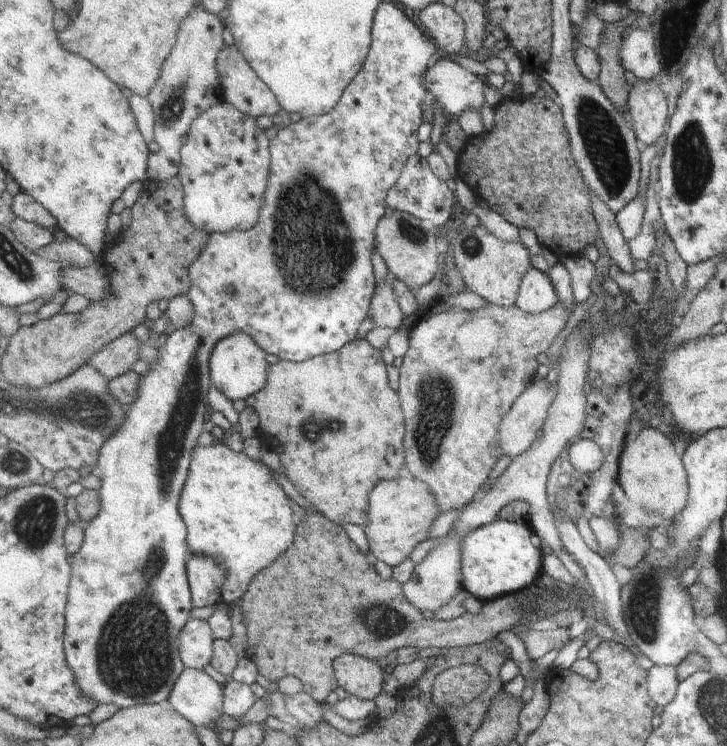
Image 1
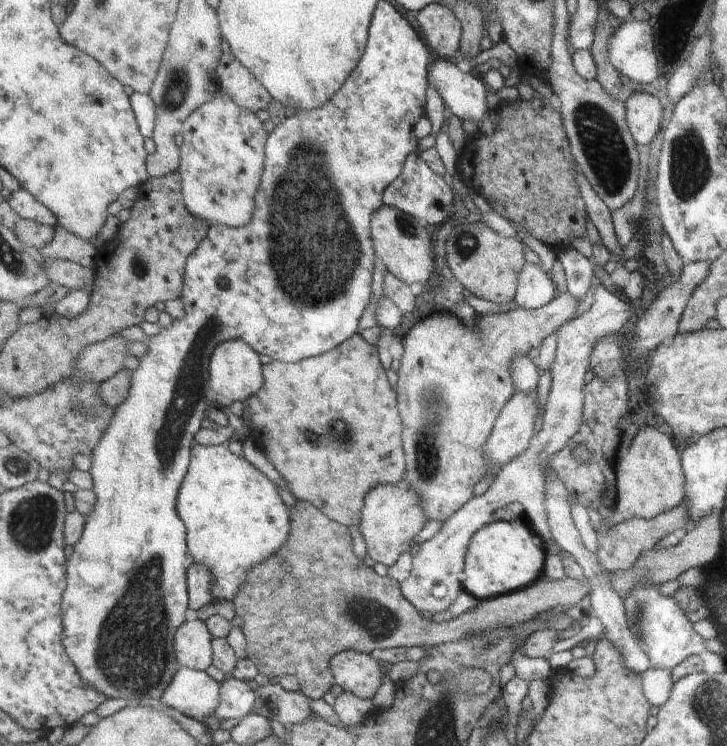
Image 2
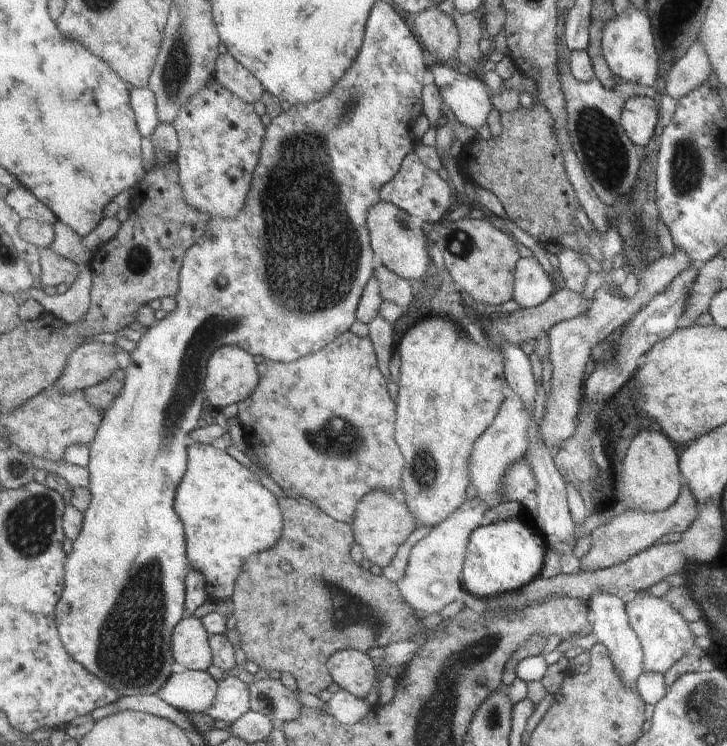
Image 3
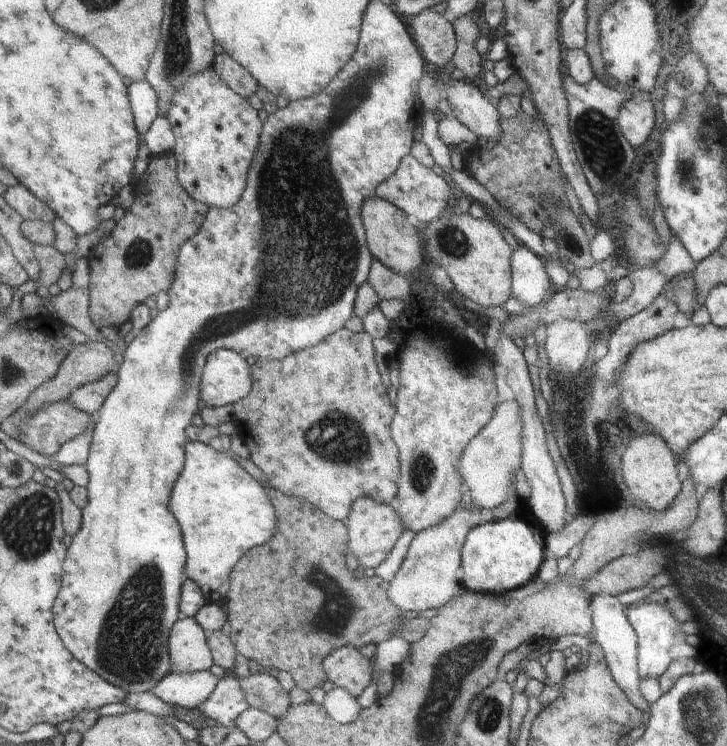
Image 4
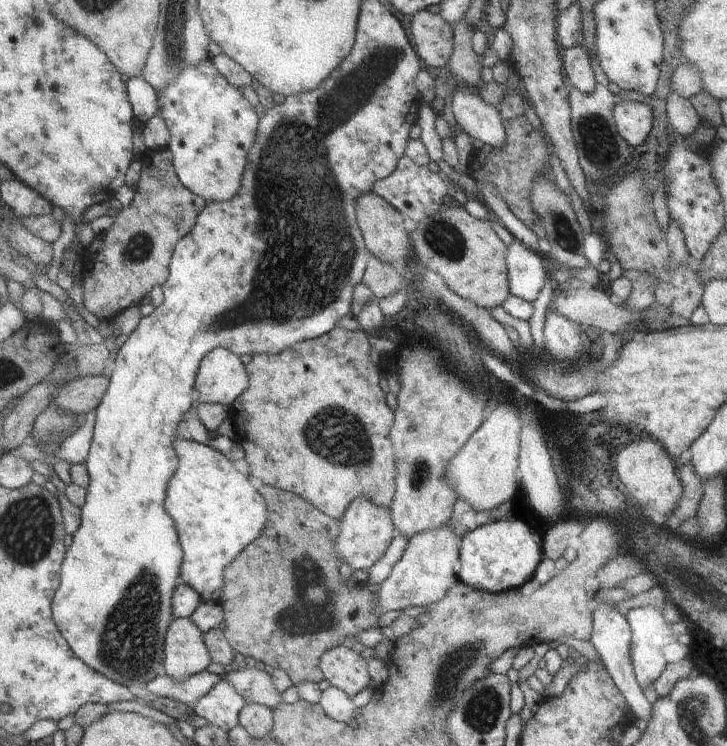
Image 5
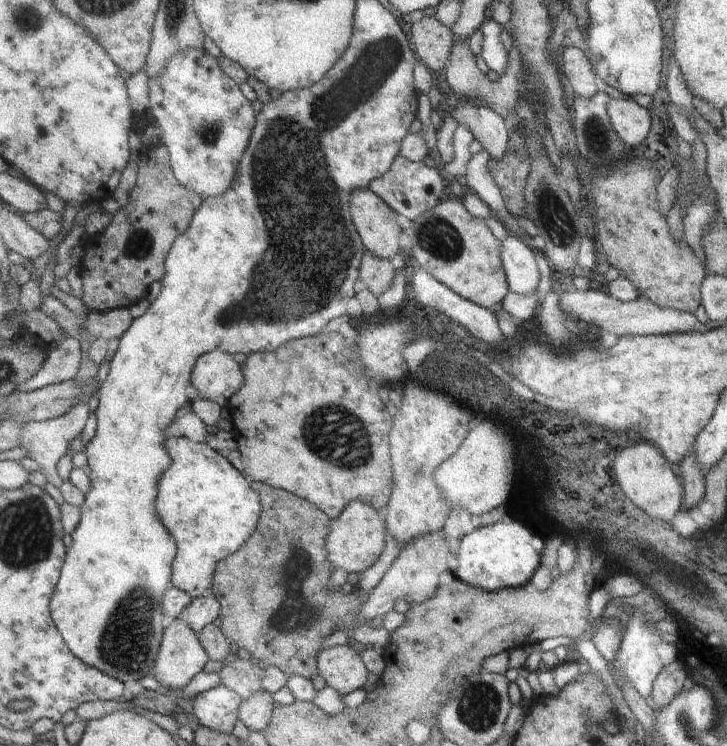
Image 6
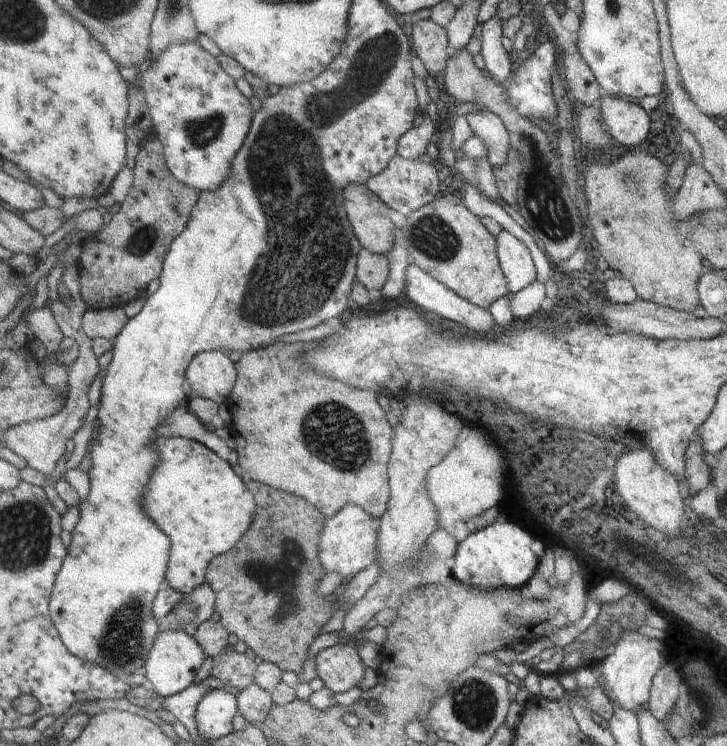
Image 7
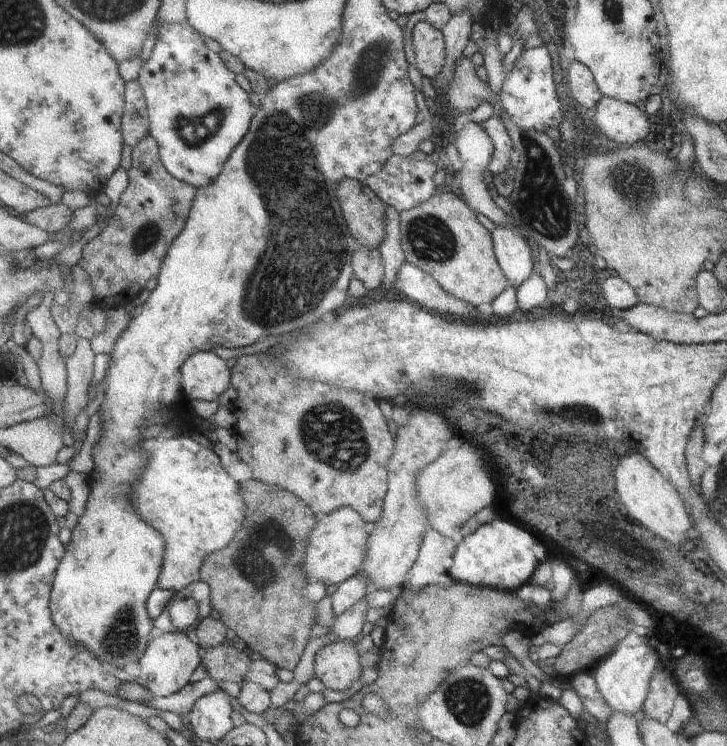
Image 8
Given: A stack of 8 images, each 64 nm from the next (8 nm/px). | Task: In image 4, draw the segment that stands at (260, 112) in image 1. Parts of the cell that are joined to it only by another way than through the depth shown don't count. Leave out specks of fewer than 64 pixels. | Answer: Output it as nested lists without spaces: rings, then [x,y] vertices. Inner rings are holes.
[[[223,52],[217,55],[214,60],[213,68],[219,76],[241,96],[249,98],[259,90],[259,83],[256,77],[244,66],[241,66],[229,53]]]

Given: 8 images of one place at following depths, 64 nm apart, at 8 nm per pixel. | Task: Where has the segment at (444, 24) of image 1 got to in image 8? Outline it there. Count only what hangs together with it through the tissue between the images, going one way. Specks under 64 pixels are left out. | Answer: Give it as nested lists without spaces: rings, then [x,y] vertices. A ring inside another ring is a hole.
[[[419,21],[412,30],[416,67],[425,78],[431,80],[442,73],[446,63],[446,40],[444,32],[429,21]]]

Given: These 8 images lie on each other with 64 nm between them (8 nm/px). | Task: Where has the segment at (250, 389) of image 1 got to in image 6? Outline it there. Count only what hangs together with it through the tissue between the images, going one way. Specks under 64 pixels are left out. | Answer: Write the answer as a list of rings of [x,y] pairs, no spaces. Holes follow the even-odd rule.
[[[223,349],[208,352],[196,360],[192,386],[198,390],[199,398],[218,402],[227,408],[244,384],[241,364]]]

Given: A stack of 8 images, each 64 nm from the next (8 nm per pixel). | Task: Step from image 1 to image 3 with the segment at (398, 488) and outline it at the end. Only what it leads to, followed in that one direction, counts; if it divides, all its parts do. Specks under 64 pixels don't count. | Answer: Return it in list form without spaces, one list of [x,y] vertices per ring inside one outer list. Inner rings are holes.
[[[383,490],[365,495],[364,499],[356,504],[352,525],[356,543],[363,552],[364,560],[379,568],[385,568],[391,564],[398,549],[418,528],[413,512],[409,512],[409,508],[403,504],[401,497],[391,496],[389,492],[383,492]]]

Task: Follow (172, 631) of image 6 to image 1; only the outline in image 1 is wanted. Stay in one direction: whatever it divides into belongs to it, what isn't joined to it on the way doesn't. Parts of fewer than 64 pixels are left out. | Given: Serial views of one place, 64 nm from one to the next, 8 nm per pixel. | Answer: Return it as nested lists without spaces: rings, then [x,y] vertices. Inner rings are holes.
[[[192,619],[180,632],[180,655],[186,667],[204,669],[214,658],[216,635],[209,621]]]

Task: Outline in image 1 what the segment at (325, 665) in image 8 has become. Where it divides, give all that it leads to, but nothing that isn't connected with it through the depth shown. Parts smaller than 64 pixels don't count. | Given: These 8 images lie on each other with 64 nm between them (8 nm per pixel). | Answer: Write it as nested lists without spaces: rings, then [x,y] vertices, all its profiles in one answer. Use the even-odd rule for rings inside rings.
[[[345,653],[337,657],[334,668],[338,686],[341,686],[350,695],[358,696],[364,701],[373,701],[373,698],[377,698],[381,694],[381,690],[383,690],[383,682],[387,679],[387,675],[381,670],[382,662],[372,661],[355,653]]]

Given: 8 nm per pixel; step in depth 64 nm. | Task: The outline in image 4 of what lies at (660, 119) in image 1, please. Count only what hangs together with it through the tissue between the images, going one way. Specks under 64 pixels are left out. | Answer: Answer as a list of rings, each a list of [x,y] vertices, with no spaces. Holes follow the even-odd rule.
[[[649,97],[626,100],[620,108],[618,121],[627,140],[634,147],[640,147],[653,128],[653,108]],[[637,99],[643,99],[643,102],[637,102]]]

